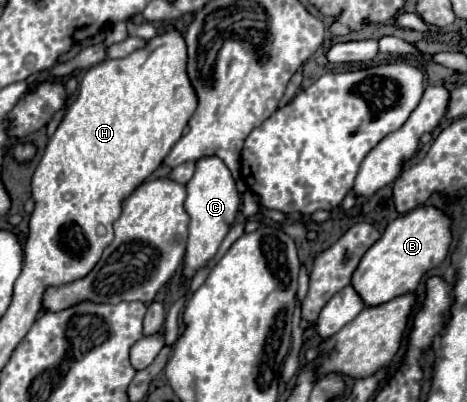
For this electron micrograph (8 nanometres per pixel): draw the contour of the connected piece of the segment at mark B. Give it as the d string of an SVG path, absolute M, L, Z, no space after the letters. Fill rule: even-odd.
M416 207L414 211L394 219L382 237L364 253L352 275L352 287L362 297L366 307L378 307L398 295L412 293L422 275L444 261L450 241L450 219L434 207Z

